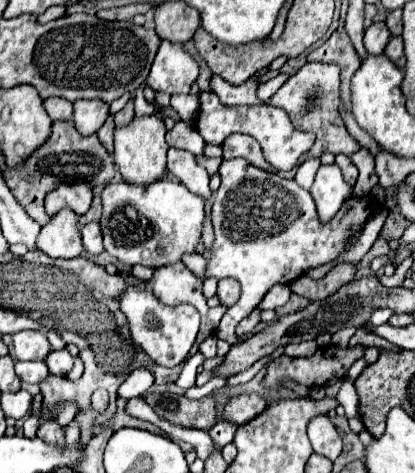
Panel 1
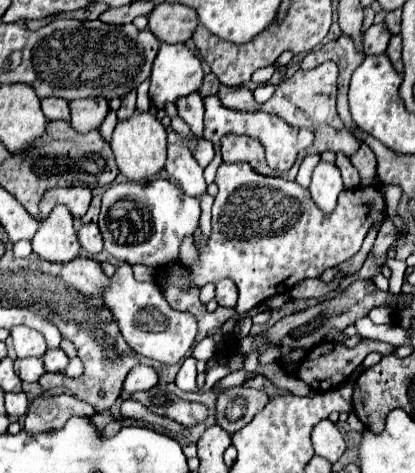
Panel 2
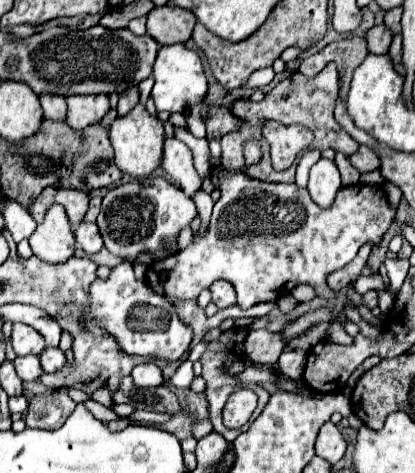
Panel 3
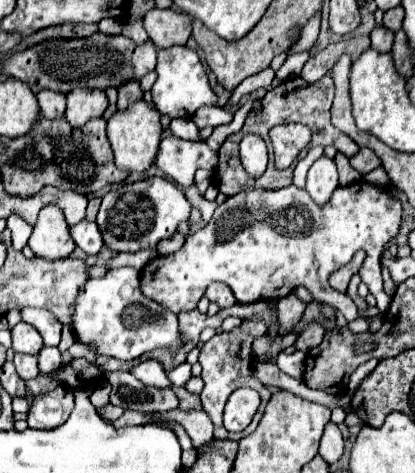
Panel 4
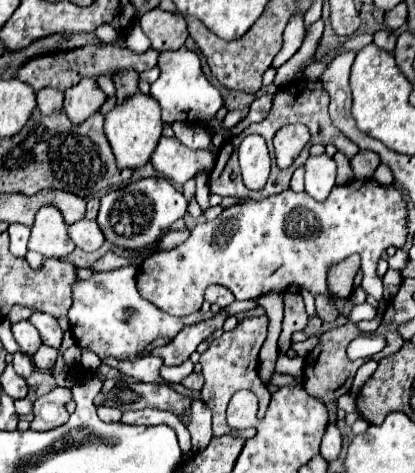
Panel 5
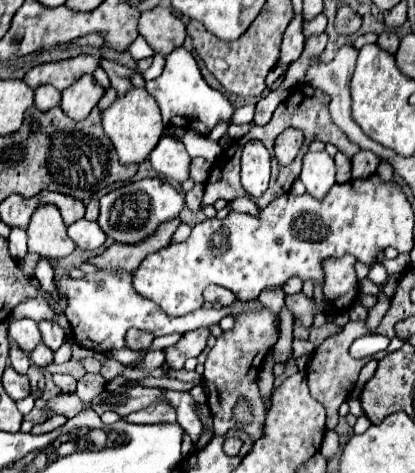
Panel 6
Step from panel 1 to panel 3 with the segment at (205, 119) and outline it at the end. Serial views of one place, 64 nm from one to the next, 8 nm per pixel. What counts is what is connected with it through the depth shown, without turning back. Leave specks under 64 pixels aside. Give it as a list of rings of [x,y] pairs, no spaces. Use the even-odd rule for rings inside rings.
[[[210,106],[210,118],[206,120],[206,130],[208,130],[208,140],[210,138],[222,138],[228,132],[234,132],[242,126],[242,120],[234,116],[230,110],[224,106]],[[276,122],[264,124],[264,138],[270,142],[272,166],[276,170],[286,170],[296,160],[298,152],[310,146],[312,132],[304,126],[284,126]]]

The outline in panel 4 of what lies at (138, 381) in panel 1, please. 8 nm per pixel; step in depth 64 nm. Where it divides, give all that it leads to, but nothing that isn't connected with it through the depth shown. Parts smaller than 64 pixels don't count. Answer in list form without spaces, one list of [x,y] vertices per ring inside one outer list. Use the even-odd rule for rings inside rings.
[[[144,360],[138,366],[134,366],[130,370],[142,384],[148,386],[156,386],[156,388],[170,388],[172,382],[168,380],[168,376],[164,374],[164,368],[158,360]]]

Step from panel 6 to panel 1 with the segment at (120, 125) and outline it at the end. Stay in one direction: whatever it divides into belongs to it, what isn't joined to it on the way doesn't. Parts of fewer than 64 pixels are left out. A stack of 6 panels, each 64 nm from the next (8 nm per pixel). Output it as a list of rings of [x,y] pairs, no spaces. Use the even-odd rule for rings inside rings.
[[[160,116],[134,118],[130,124],[114,130],[114,160],[126,182],[146,186],[156,182],[156,178],[158,180],[162,178],[162,174],[166,172],[166,150],[168,150],[164,134],[166,126]]]

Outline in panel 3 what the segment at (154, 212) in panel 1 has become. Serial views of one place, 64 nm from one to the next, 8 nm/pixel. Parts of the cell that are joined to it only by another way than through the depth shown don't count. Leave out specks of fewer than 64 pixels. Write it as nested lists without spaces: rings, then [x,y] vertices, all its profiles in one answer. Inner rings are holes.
[[[152,176],[140,182],[128,182],[106,192],[102,210],[98,214],[98,228],[104,238],[104,246],[120,258],[136,258],[140,252],[154,254],[156,260],[170,256],[164,244],[174,242],[184,226],[196,216],[194,202],[184,192],[162,176]]]

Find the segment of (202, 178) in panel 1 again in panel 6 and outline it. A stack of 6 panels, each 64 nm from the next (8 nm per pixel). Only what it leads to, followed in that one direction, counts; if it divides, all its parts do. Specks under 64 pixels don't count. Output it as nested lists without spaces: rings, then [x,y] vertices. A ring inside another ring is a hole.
[[[164,136],[150,154],[152,168],[160,176],[170,178],[170,180],[174,180],[178,184],[182,184],[188,178],[190,160],[192,158],[188,156],[184,144],[180,140],[176,140],[176,138],[168,138],[168,136]]]

